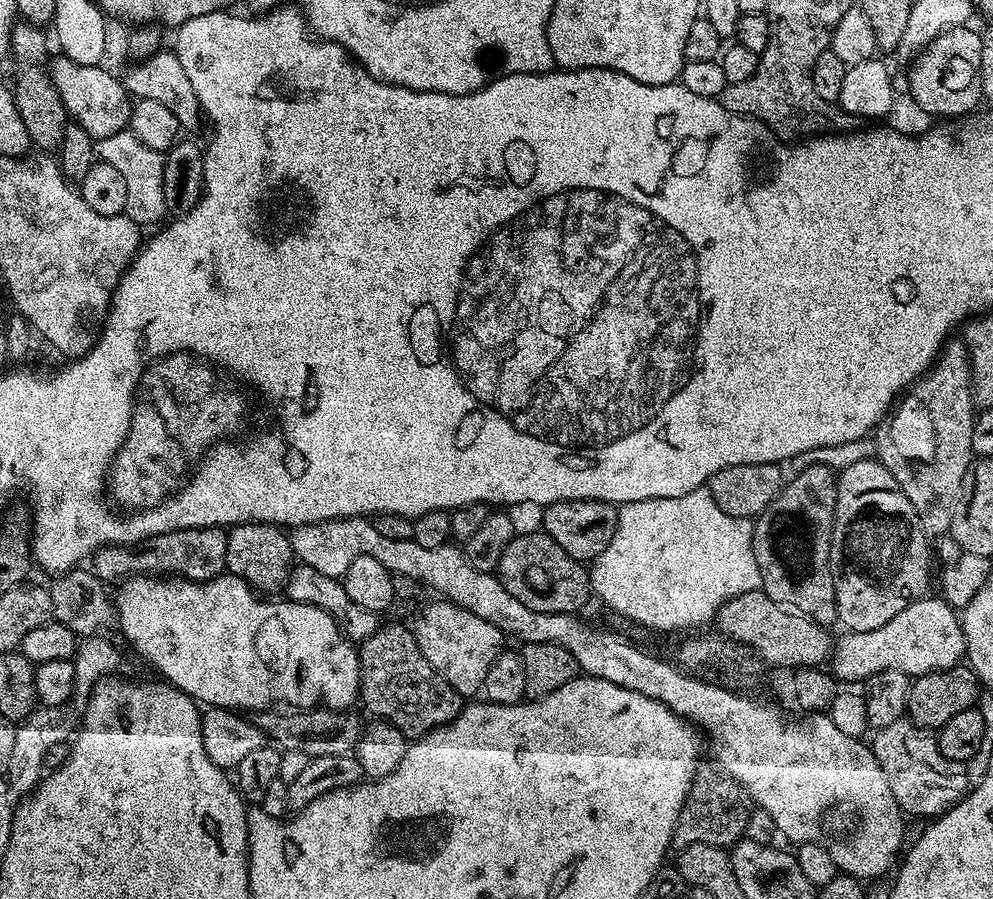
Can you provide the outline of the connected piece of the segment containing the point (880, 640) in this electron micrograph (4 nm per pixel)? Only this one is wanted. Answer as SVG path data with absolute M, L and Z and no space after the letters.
M932 594L925 595L924 599L916 600L906 610L894 614L886 626L878 626L878 630L865 632L845 631L844 637L835 641L830 657L830 671L837 681L860 680L867 681L868 677L878 674L882 670L898 670L909 678L925 676L931 672L941 672L947 668L957 667L965 659L964 631L960 625L957 609L953 608L943 598L935 600Z

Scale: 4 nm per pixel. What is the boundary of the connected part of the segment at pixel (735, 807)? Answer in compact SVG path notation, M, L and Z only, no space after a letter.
M723 774L697 775L672 835L672 848L679 850L691 844L709 844L725 850L745 839L750 801L743 786Z

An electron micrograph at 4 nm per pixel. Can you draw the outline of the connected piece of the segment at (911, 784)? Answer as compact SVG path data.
M901 718L890 722L890 726L879 729L873 736L876 737L870 740L870 747L874 758L878 762L878 766L882 766L882 774L886 774L886 782L890 782L890 790L898 802L900 811L909 817L928 816L927 818L935 818L947 812L959 800L968 795L970 781L967 767L962 764L956 764L943 756L938 750L936 736L929 729L919 728L911 720Z

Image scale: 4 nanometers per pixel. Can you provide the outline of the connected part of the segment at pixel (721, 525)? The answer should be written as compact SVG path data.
M707 487L695 488L690 490L690 494L682 494L678 498L654 498L621 504L618 508L618 526L614 530L614 538L610 538L610 546L606 546L606 550L602 550L602 554L598 554L598 558L590 564L593 593L601 592L604 595L605 604L614 608L620 615L646 628L657 628L660 632L676 632L679 628L696 628L699 624L711 625L716 619L717 612L727 600L738 594L761 591L758 562L754 562L752 549L752 525L753 521L746 517L731 517L730 514L724 514L708 493Z

